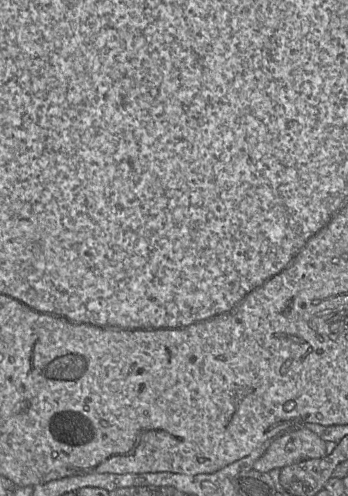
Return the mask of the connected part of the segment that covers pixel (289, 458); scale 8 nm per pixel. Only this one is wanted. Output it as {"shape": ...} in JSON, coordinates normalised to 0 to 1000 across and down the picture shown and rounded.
{"shape":[[[879,863],[816,871],[822,873],[773,893],[761,913],[733,929],[727,948],[773,952],[876,925],[940,917],[937,891],[902,871]]]}

